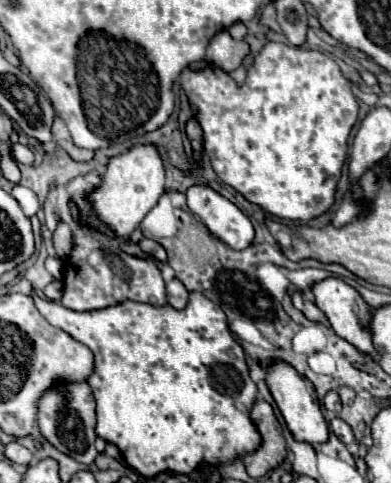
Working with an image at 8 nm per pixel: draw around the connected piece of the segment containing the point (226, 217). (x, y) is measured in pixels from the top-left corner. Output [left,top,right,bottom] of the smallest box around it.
[187,184,253,250]

